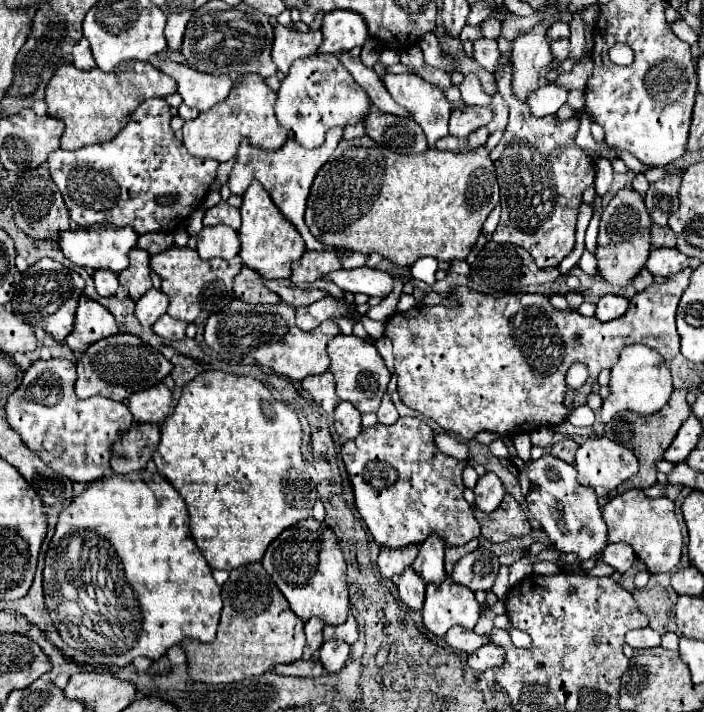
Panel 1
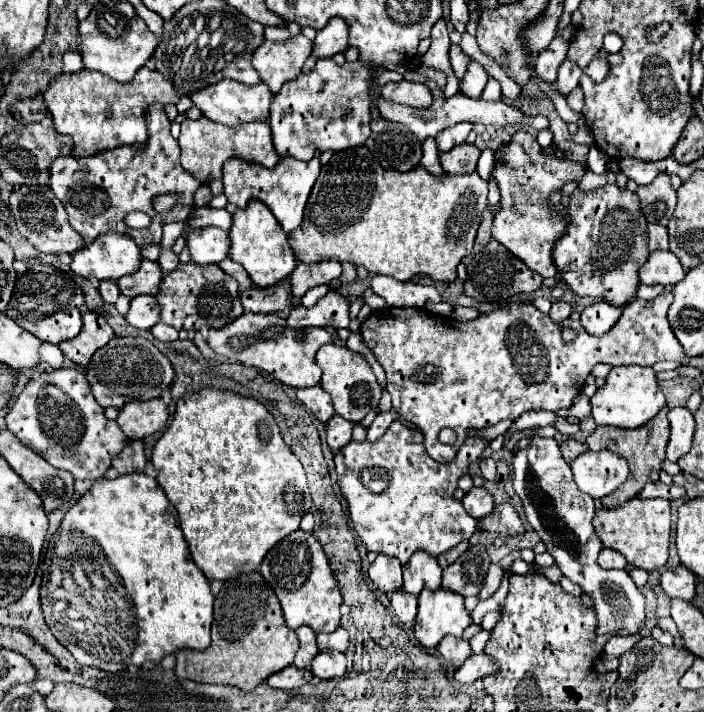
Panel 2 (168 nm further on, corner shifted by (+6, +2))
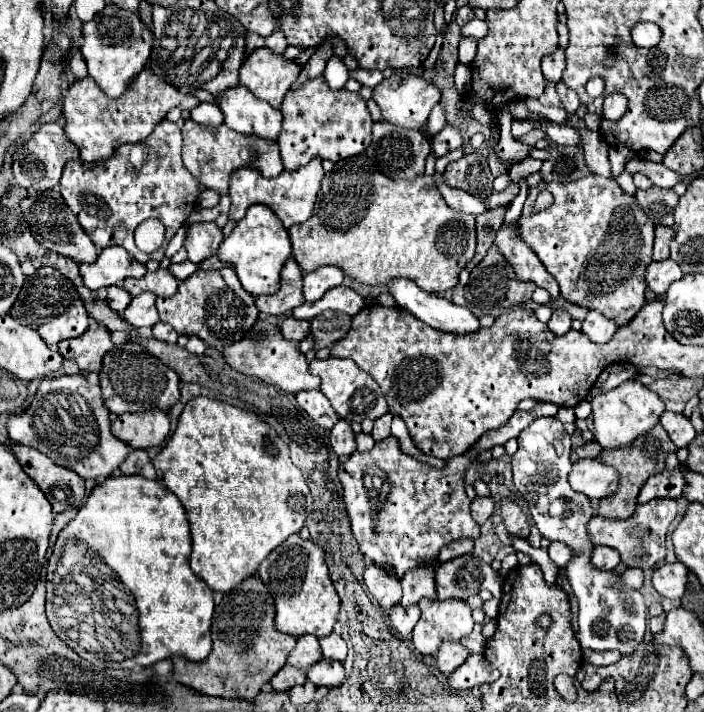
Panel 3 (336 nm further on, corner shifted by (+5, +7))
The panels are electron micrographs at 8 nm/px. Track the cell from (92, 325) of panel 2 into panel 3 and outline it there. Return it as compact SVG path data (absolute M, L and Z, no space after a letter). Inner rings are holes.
M93 321L91 327L81 337L75 337L73 341L61 341L59 345L59 353L65 359L75 361L83 373L89 371L99 373L103 355L111 349L113 349L111 333L97 321Z

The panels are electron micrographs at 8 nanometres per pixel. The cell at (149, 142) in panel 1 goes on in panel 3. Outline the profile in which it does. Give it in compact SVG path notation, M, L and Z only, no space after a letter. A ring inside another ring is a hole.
M161 121L145 141L137 145L121 145L121 149L117 149L109 161L85 165L81 159L77 159L65 165L59 183L61 195L75 213L79 225L85 229L85 233L89 233L91 241L99 249L119 245L139 263L163 259L167 243L177 229L185 225L199 195L199 181L183 165L182 145L181 129L171 121ZM145 219L159 219L167 229L161 249L149 255L139 251L133 241L135 227Z

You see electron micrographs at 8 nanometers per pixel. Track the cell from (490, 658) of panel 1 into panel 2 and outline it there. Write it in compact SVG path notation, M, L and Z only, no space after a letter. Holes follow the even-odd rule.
M480 652L480 654L472 654L472 656L468 658L468 662L462 664L462 668L456 670L454 678L456 678L458 682L462 682L462 684L472 684L474 680L484 678L484 676L488 676L488 674L494 674L496 670L498 670L496 660L494 660L492 656Z

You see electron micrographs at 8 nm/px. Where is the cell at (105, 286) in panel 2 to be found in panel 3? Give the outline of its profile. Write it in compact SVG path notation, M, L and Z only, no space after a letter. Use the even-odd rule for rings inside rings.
M109 287L107 291L109 291L109 299L107 299L109 307L113 311L117 311L117 313L123 313L129 307L129 303L131 303L133 297L123 287Z

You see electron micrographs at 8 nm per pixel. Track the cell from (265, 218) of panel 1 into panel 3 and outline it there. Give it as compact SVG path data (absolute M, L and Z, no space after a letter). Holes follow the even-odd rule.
M251 205L247 209L247 215L243 217L243 221L235 225L231 235L227 239L223 239L223 243L217 249L217 257L223 263L233 265L243 289L247 293L251 293L253 297L277 293L279 273L289 255L291 255L289 233L281 225L281 219L277 219L277 215L265 205Z

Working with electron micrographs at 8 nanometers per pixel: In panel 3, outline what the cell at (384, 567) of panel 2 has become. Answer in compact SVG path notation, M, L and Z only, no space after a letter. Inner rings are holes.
M373 563L367 565L363 577L367 591L377 599L383 611L389 611L401 601L401 585L397 577L385 577L385 573L381 573L381 569L377 569L377 565Z

